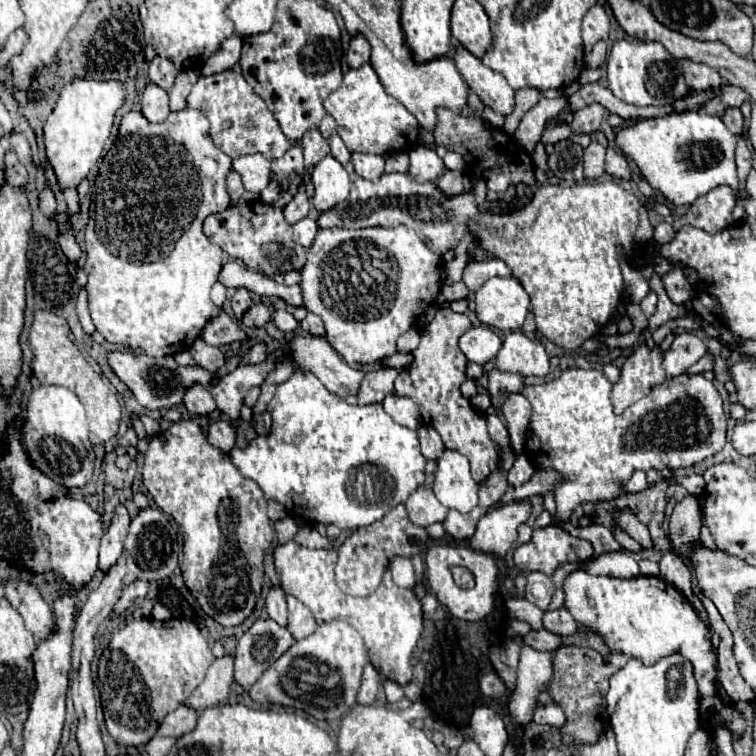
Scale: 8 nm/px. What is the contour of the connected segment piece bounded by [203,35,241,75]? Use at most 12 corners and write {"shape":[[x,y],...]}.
{"shape":[[227,37],[203,65],[203,75],[231,69],[239,61],[241,39]]}

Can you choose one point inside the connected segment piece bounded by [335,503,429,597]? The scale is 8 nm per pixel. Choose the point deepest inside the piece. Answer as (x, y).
(363, 557)

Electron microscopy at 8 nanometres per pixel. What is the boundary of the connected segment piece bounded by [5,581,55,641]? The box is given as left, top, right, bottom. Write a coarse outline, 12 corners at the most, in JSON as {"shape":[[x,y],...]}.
{"shape":[[5,583],[7,601],[37,641],[55,629],[51,607],[37,587]]}

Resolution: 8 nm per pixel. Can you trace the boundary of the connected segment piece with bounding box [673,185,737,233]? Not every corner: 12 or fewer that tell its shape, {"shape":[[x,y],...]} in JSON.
{"shape":[[719,185],[676,219],[717,233],[731,225],[735,193]]}

